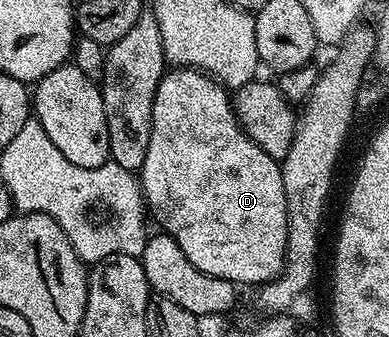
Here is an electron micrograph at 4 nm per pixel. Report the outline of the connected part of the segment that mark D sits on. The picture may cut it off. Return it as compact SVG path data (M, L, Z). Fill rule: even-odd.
M171 67L162 77L156 90L156 98L152 106L151 138L148 141L148 152L145 155L143 166L140 169L142 181L142 197L146 199L146 207L149 215L159 224L161 231L171 236L184 250L188 262L196 266L196 270L204 270L204 274L212 274L216 278L224 278L232 281L235 286L242 284L254 284L261 286L269 280L275 280L286 267L286 231L288 230L288 214L286 213L286 199L284 198L284 182L282 181L282 166L277 160L273 160L256 142L252 142L234 117L232 96L223 85L219 84L213 76L199 72L197 68Z

